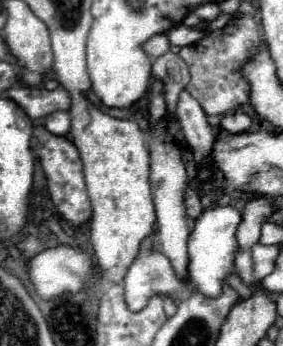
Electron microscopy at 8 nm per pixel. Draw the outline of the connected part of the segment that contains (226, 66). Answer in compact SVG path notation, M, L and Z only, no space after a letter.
M235 17L225 27L209 31L201 41L187 45L179 51L179 57L189 65L191 81L187 85L187 91L199 101L203 111L207 115L225 115L231 111L237 111L249 101L249 89L243 81L239 67L247 57L251 57L257 51L257 45L261 43L257 33L257 23L253 17Z

